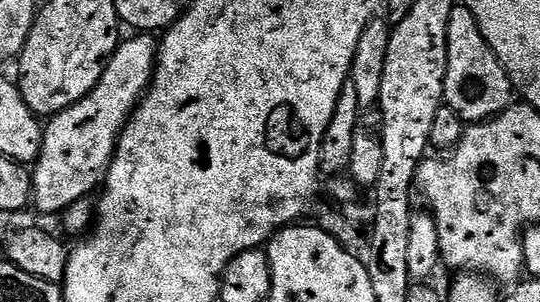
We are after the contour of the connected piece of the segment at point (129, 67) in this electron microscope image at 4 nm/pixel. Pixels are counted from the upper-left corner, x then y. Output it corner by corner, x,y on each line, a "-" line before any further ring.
133,35
130,41
122,40
95,88
70,109
48,118
41,155
31,169
31,201
39,212
64,214
76,201
86,200
89,192
104,182
121,130
153,82
158,48
158,38
153,35

